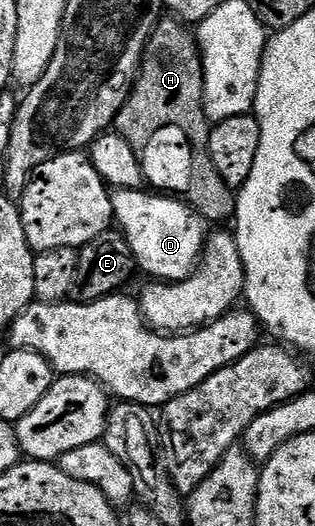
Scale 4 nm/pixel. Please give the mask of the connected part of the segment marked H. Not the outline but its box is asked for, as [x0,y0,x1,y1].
[115,18,211,144]

